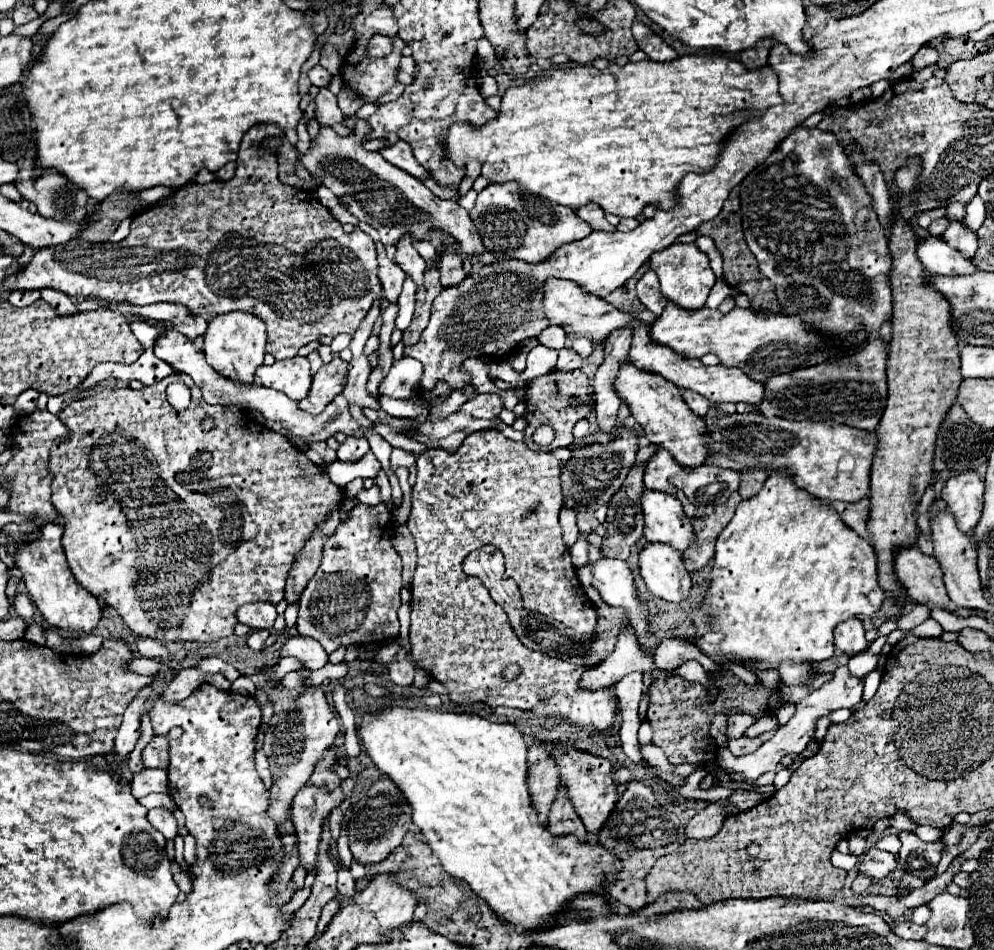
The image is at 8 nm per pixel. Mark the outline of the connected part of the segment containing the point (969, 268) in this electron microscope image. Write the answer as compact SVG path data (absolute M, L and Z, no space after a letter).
M922 238L918 242L916 256L928 274L964 276L976 272L972 260L964 258L958 250L950 248L942 238Z

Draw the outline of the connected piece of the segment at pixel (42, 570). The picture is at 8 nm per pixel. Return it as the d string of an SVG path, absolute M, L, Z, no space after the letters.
M46 522L40 526L40 536L34 542L26 542L26 546L18 552L18 556L14 556L16 568L20 568L22 572L22 580L26 582L28 594L32 598L32 602L38 606L38 610L42 612L42 616L46 618L46 622L52 628L64 630L64 632L72 632L72 636L76 636L76 632L90 632L96 628L96 624L100 622L100 614L102 608L98 604L98 600L82 586L78 586L68 562L66 562L66 554L62 548L62 534L64 528L54 524L54 522Z

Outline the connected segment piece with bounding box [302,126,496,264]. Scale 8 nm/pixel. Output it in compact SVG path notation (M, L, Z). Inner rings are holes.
M322 126L318 138L312 142L310 150L302 156L302 166L312 174L324 180L324 186L330 188L336 198L348 202L348 212L354 214L360 222L366 222L380 230L382 244L396 244L402 234L410 234L414 240L424 240L432 228L444 230L456 238L460 252L466 256L482 254L484 264L494 262L496 258L482 246L480 234L468 216L468 212L456 200L436 198L422 180L390 166L378 152L368 152L362 146L362 138L352 134L348 138L338 136L330 126Z

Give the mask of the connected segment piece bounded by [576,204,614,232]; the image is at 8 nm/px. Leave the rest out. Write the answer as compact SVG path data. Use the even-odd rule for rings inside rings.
M586 204L576 210L576 214L592 226L592 230L604 230L604 232L614 232L614 226L606 220L604 210L598 204Z

